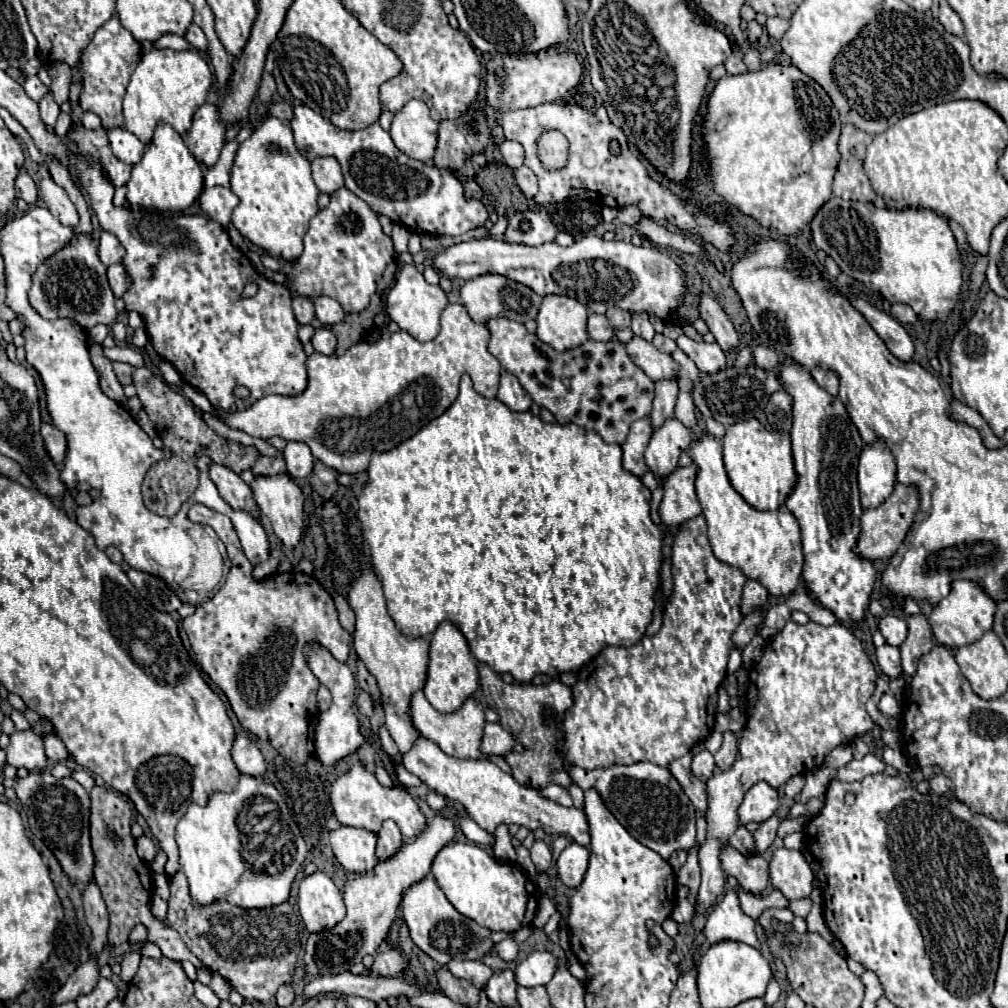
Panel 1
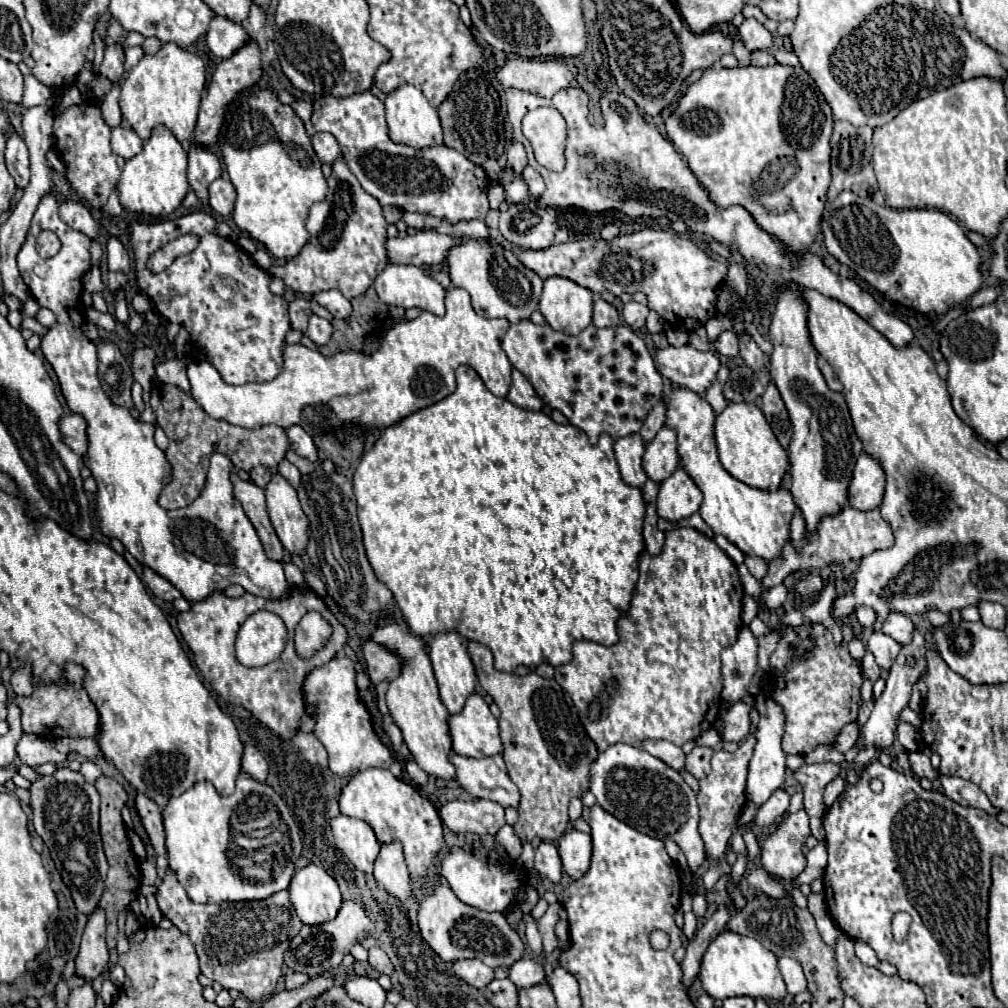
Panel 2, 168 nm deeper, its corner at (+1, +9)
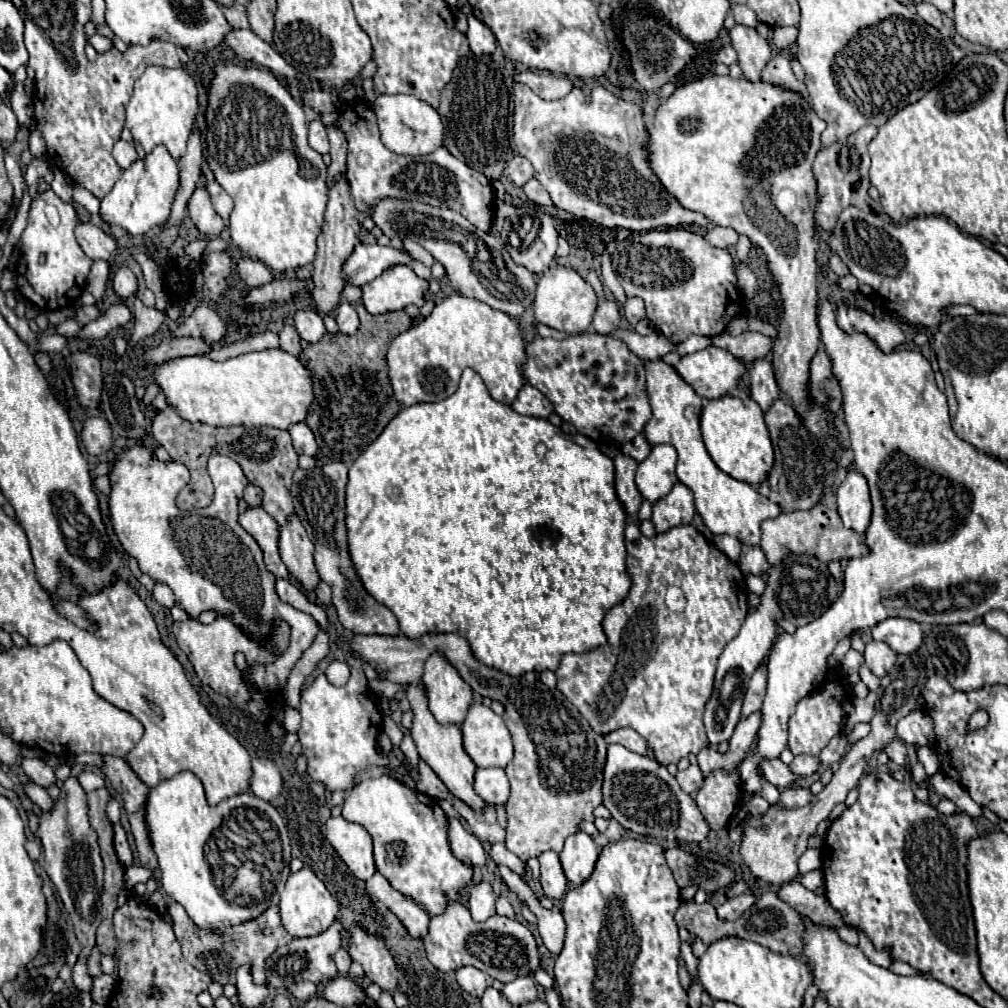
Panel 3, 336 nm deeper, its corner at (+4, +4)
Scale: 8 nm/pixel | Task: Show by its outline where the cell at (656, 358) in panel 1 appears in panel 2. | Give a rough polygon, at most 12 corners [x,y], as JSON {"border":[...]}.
{"border":[[655,349],[657,371],[699,395],[719,371],[713,351]]}

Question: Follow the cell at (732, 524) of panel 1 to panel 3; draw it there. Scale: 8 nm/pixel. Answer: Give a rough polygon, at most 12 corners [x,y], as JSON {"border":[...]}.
{"border":[[646,360],[648,444],[672,444],[676,476],[714,534],[760,544],[778,504],[722,472],[700,434],[704,400]]}

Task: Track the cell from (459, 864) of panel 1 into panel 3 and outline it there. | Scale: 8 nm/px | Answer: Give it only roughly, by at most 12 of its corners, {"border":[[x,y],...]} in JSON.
{"border":[[482,880],[470,888],[468,910],[476,922],[496,914],[496,894]]}

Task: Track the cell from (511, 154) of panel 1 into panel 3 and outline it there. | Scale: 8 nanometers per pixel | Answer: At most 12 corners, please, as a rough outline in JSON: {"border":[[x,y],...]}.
{"border":[[514,156],[504,172],[522,188],[534,176],[532,164]]}

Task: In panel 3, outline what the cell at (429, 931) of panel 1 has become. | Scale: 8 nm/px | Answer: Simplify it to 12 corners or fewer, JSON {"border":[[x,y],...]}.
{"border":[[452,902],[430,920],[428,960],[474,966],[508,984],[540,968],[528,926],[474,922]]}

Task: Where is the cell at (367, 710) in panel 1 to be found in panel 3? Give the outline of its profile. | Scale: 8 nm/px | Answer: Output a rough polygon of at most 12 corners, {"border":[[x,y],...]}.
{"border":[[460,634],[340,638],[388,682],[440,652],[504,704],[506,848],[562,852],[602,804],[606,742],[562,692]]}

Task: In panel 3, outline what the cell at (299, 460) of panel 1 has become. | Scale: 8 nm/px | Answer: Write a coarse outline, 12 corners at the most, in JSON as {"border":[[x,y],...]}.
{"border":[[304,422],[288,428],[298,454],[316,456],[318,444]]}

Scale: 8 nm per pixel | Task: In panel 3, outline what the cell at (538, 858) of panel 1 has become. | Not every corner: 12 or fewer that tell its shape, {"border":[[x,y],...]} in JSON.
{"border":[[556,852],[540,860],[540,884],[550,900],[566,894],[568,880]]}

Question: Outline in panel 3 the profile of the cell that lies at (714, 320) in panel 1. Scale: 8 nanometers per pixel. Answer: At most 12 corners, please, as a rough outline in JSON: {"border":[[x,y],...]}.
{"border":[[766,360],[748,368],[752,398],[766,412],[780,398],[774,368]]}

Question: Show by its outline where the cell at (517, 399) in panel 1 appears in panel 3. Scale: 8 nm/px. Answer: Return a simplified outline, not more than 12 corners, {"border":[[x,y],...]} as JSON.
{"border":[[524,384],[512,408],[518,414],[548,418],[552,402]]}

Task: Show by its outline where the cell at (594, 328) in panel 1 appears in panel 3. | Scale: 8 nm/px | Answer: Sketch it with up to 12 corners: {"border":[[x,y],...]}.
{"border":[[600,300],[592,328],[610,334],[620,326],[614,300]]}

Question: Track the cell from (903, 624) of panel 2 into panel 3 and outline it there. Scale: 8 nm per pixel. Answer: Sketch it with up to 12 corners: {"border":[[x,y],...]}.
{"border":[[886,618],[872,638],[896,654],[922,646],[922,628],[908,618]]}

